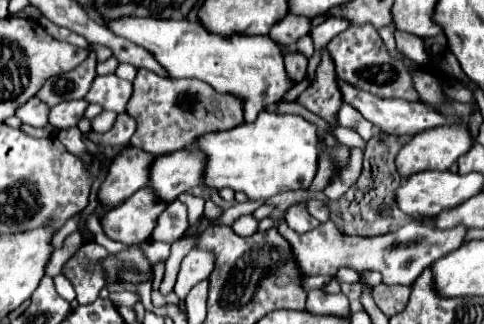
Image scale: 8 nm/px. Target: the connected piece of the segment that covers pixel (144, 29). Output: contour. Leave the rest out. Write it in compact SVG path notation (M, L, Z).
M104 18L104 22L114 34L146 48L168 72L170 78L198 78L208 82L218 92L242 98L246 122L254 122L268 104L278 102L292 88L292 82L284 72L284 56L278 44L268 36L220 36L208 32L202 24L190 22L186 18Z

